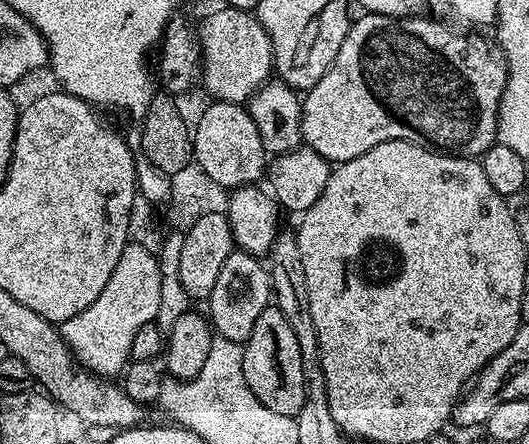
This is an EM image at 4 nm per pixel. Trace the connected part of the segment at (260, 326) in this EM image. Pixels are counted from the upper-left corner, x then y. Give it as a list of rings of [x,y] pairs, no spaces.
[[[277,305],[266,307],[264,313],[256,317],[256,325],[246,339],[242,352],[244,381],[248,381],[248,389],[252,389],[258,400],[272,409],[272,413],[298,416],[306,396],[304,365],[300,361],[296,333],[292,333],[288,321],[284,321],[284,313],[280,313]]]

